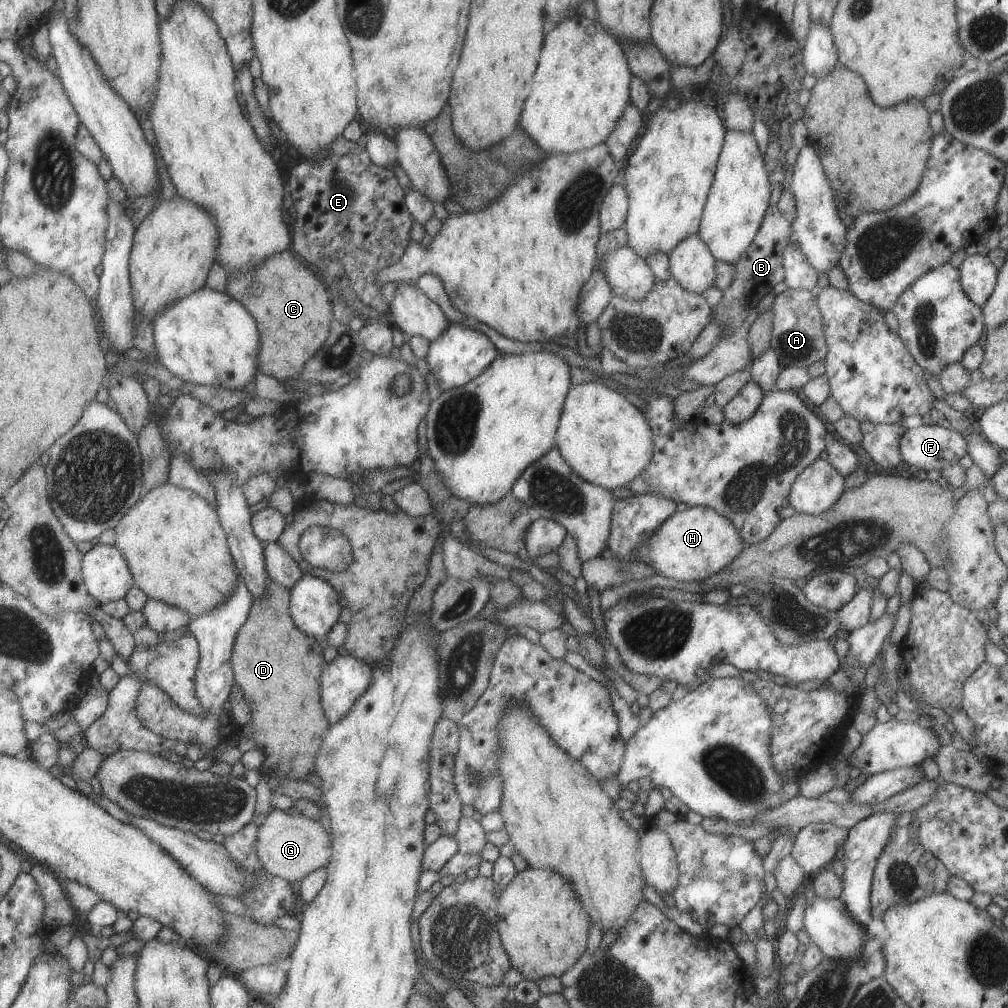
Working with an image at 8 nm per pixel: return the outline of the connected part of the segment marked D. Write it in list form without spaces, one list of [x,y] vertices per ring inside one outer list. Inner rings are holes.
[[[267,576],[264,595],[253,600],[246,621],[234,637],[230,657],[234,684],[241,690],[252,715],[251,737],[255,747],[264,755],[259,772],[267,778],[271,792],[277,792],[283,780],[301,779],[306,774],[314,773],[314,759],[329,724],[320,704],[318,682],[325,663],[322,658],[323,643],[293,625],[289,602],[288,589]]]

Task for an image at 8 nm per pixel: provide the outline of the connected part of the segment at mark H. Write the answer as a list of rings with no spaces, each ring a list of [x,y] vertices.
[[[688,507],[683,512],[675,512],[637,550],[632,560],[651,565],[662,576],[677,581],[705,581],[719,570],[725,569],[744,549],[745,542],[738,530],[715,510],[708,507]]]

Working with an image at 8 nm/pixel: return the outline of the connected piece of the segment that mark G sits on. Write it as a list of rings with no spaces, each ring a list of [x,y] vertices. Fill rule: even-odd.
[[[271,809],[258,827],[256,854],[268,874],[289,883],[301,881],[307,874],[328,864],[331,857],[330,836],[319,821],[301,814],[290,816],[283,811]]]

